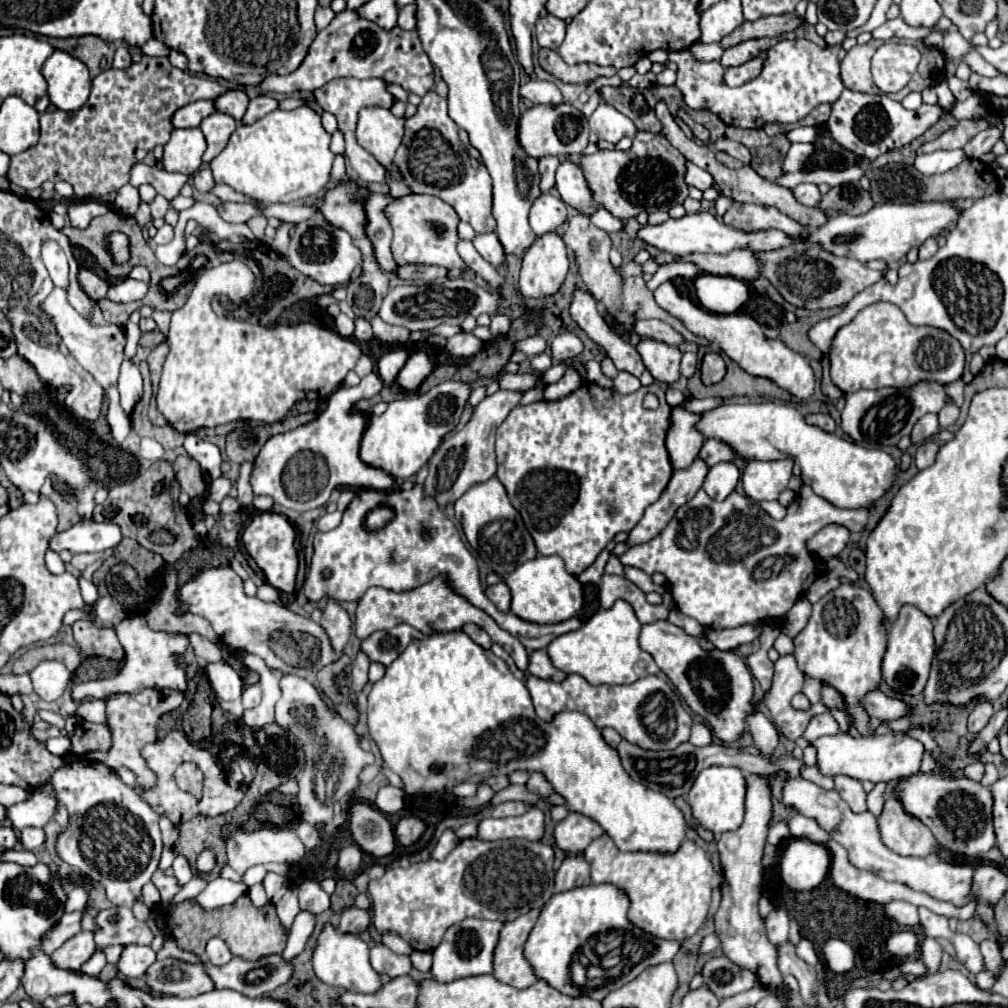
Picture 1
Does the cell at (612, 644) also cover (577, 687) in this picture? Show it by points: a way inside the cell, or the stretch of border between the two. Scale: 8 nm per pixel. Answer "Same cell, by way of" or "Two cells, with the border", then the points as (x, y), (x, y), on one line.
Two cells, with the border (568, 675), (578, 674), (585, 678), (591, 686), (632, 684), (645, 676), (660, 675)

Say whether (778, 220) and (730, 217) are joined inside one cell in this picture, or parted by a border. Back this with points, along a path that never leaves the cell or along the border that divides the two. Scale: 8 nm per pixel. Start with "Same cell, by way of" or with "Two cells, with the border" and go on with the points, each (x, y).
Same cell, by way of (753, 217)

